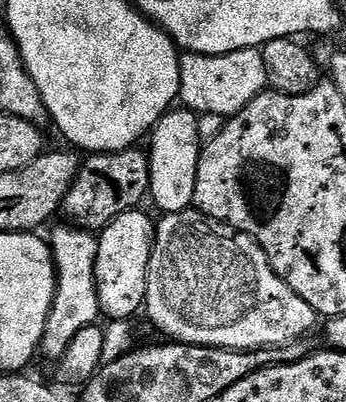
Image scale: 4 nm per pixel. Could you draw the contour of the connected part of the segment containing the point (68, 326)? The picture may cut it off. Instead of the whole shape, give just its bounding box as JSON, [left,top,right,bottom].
[41,223,100,363]

